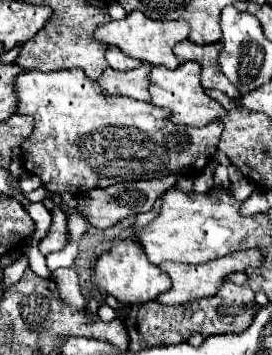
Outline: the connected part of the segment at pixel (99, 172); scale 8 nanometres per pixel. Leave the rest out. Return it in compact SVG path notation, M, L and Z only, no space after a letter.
M30 69L16 77L16 113L34 117L34 131L22 141L22 165L26 173L34 173L42 179L48 191L82 195L90 189L110 187L114 183L164 177L166 173L198 175L214 157L222 133L222 123L212 121L206 127L180 127L168 121L168 111L158 109L152 103L134 101L128 97L106 97L96 81L88 79L82 69L64 71L38 71Z

